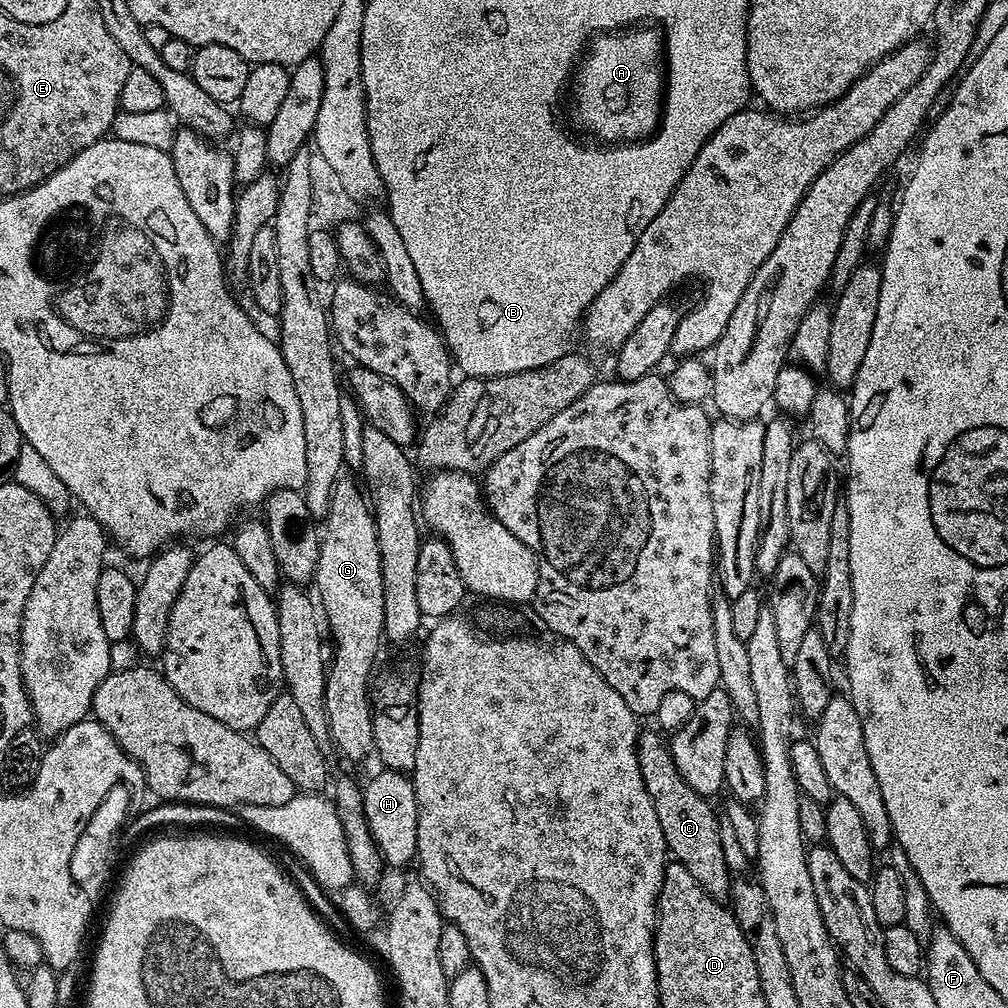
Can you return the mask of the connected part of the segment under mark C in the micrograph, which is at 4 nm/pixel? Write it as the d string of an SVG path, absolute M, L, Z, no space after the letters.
M654 732L639 735L636 757L642 772L643 784L654 802L655 814L662 826L669 853L677 863L684 865L694 880L711 897L725 901L731 895L733 875L722 849L721 819L705 797L690 787L674 764L669 745Z

